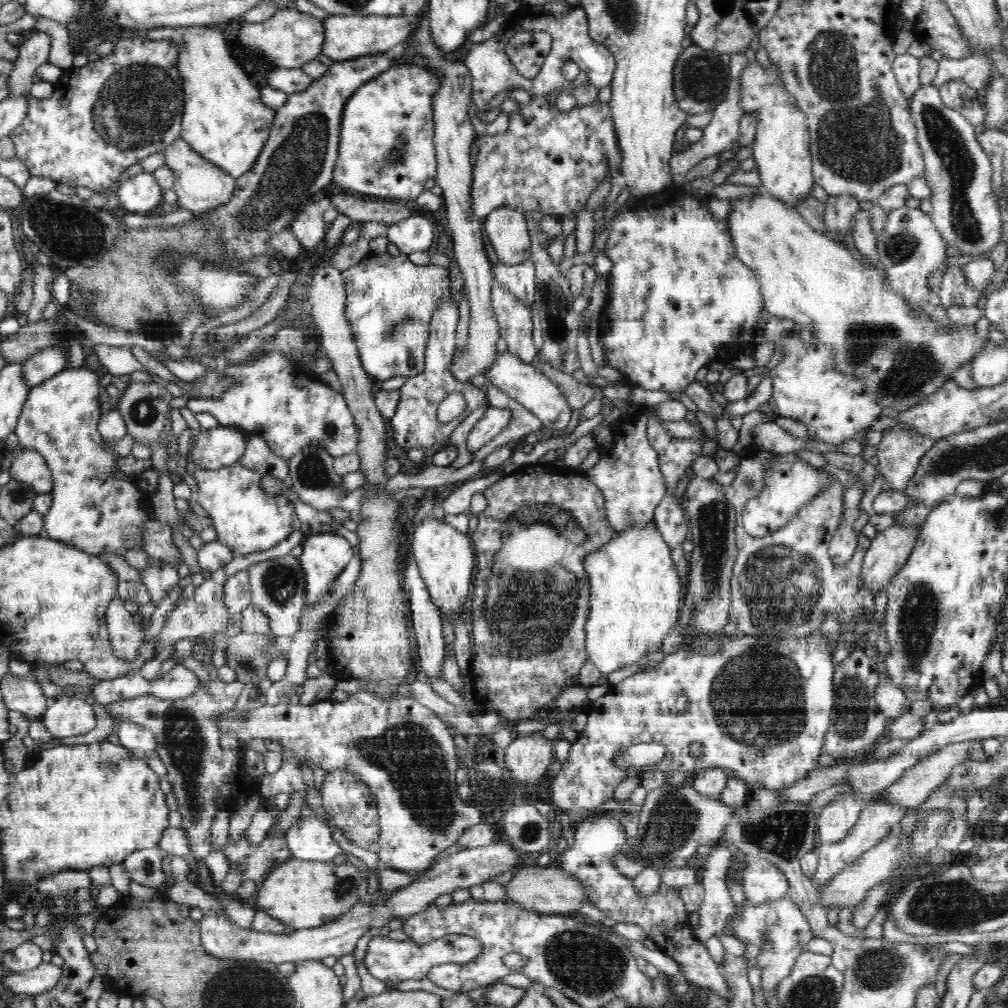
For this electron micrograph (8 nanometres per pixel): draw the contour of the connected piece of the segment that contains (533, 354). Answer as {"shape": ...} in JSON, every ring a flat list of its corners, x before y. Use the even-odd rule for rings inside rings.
{"shape":[[496,280,490,297,496,321,500,325,500,337,508,344,508,352,526,363,535,364,538,352,532,341,531,307,520,302,516,295]]}

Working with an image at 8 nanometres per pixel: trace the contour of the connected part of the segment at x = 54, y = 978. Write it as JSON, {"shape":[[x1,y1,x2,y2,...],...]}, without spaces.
{"shape":[[42,963,38,968,22,972,22,974,10,973,4,976,1,982,4,990,11,994,40,995,54,988,60,976,62,976,62,967,52,963]]}

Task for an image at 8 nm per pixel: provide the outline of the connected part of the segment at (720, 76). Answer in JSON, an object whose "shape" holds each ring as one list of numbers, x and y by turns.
{"shape":[[691,44,678,56,674,70,674,95,678,108,688,115,713,110,726,99,731,84,731,55]]}

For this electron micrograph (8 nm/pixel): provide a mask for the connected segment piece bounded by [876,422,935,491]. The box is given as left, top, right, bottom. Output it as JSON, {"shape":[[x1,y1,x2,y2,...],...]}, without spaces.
{"shape":[[896,424,883,431,882,440,876,447,879,472,888,481,892,490,903,491,912,480,920,459,934,444,929,436,905,430]]}

